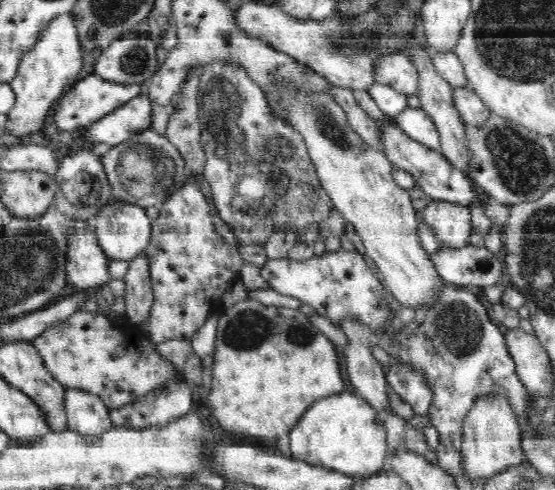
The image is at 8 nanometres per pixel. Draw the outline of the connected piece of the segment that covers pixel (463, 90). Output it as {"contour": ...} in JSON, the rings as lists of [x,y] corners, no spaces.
{"contour":[[[468,87],[454,88],[453,103],[465,125],[483,126],[491,114],[481,97]]]}

